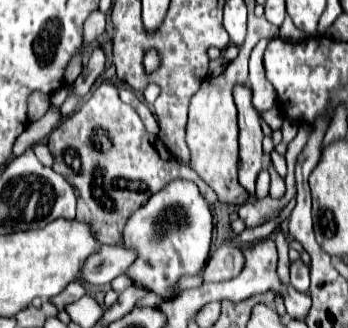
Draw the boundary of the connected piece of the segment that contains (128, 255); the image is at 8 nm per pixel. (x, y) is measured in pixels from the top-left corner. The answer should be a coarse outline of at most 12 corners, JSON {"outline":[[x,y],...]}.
{"outline":[[102,245],[82,263],[80,279],[108,285],[122,275],[134,251]]}

